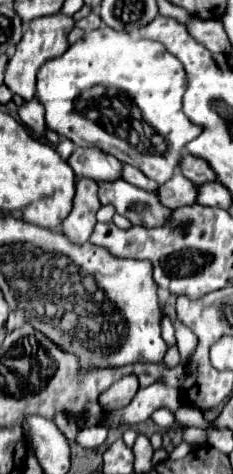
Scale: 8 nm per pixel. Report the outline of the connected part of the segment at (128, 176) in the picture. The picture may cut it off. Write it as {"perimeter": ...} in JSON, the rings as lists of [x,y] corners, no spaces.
{"perimeter":[[[129,164],[123,166],[123,180],[127,180],[129,184],[133,184],[137,188],[147,190],[147,192],[157,192],[157,188],[159,188],[159,184],[155,184],[155,180],[149,180],[147,176],[143,176],[143,172],[139,172],[137,168],[133,168]]]}

